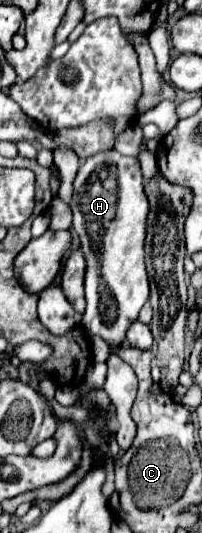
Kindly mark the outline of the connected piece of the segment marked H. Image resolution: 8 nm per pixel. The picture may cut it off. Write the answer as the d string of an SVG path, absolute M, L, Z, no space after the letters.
M117 149L99 151L81 161L77 177L73 181L73 203L69 205L73 213L73 229L81 237L81 249L85 255L85 299L87 309L83 313L81 325L99 337L103 337L109 347L125 341L127 327L137 319L141 307L149 299L149 281L145 271L145 221L149 217L149 201L143 187L141 165L135 157L125 157Z

